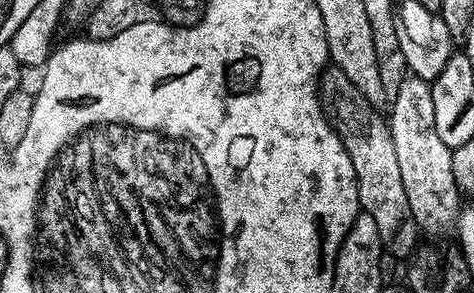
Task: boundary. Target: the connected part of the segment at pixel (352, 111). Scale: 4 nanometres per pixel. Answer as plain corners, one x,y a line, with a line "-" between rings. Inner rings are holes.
334,65
325,67
318,82
321,104
332,126
340,134
346,153
350,153
362,211
374,217
383,250
397,261
407,260
417,250
422,232
410,209
410,201
406,201
406,189
402,189
402,173
398,173
398,157
394,157
394,141
387,122
376,112
379,111
377,106
362,97
358,85
354,85
342,69

